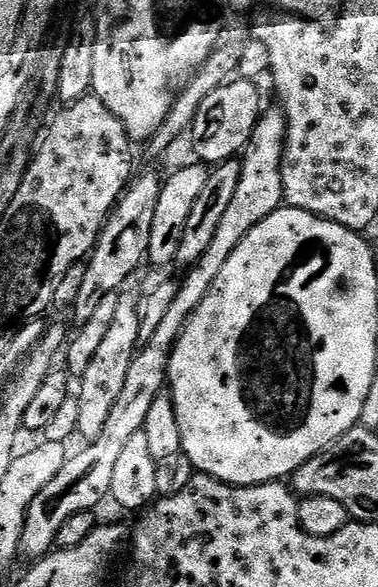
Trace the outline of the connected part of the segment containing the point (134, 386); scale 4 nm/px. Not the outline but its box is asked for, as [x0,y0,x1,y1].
[19,108,287,560]

